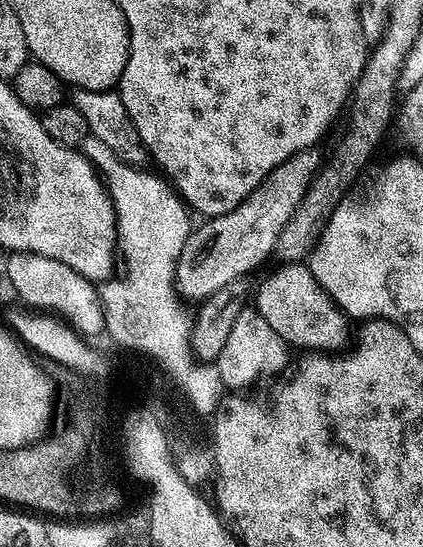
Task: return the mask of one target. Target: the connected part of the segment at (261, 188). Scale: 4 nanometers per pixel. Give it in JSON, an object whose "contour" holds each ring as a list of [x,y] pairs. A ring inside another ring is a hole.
{"contour":[[[312,146],[287,157],[287,161],[277,166],[238,207],[222,215],[206,218],[201,228],[198,226],[191,231],[186,244],[182,247],[175,272],[176,288],[182,296],[191,297],[194,301],[206,299],[208,295],[215,293],[215,289],[227,285],[227,281],[248,276],[250,274],[248,271],[259,266],[265,258],[268,260],[272,256],[275,241],[279,233],[283,233],[283,225],[287,225],[287,217],[291,217],[291,213],[295,213],[295,208],[299,206],[299,201],[303,201],[313,174],[323,162],[323,155],[317,150],[316,146]]]}

